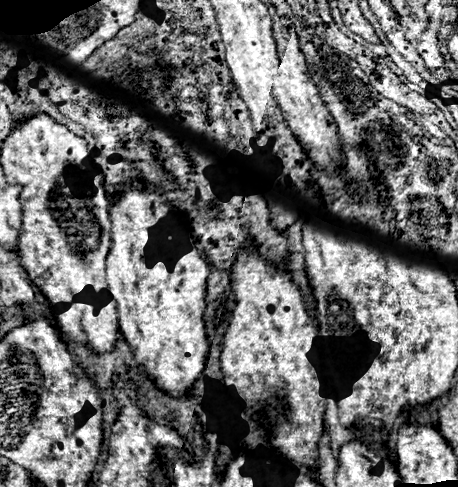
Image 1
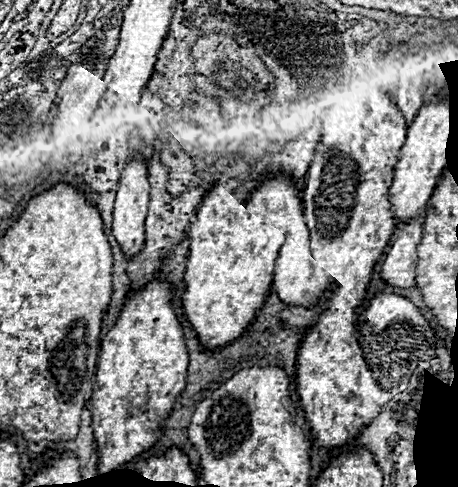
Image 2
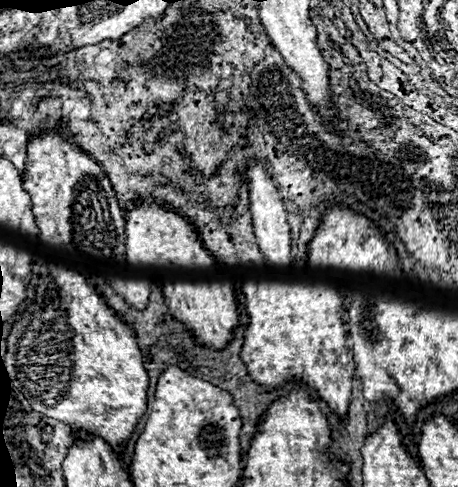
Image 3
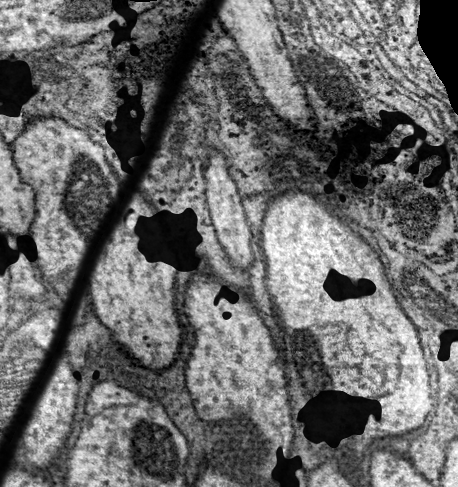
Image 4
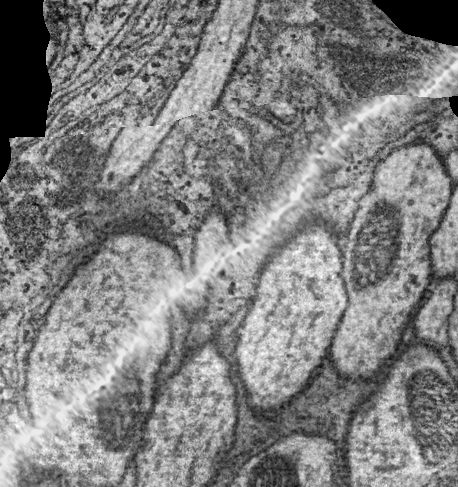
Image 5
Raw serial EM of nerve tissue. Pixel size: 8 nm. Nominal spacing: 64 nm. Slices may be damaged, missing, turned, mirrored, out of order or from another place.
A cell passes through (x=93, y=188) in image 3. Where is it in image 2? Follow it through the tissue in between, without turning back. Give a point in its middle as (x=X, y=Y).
(x=348, y=212)

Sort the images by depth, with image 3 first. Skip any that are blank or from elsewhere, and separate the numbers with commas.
3, 4, 1, 2, 5

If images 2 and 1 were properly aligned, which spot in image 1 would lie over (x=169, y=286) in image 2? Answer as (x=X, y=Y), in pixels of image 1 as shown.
(x=241, y=280)

